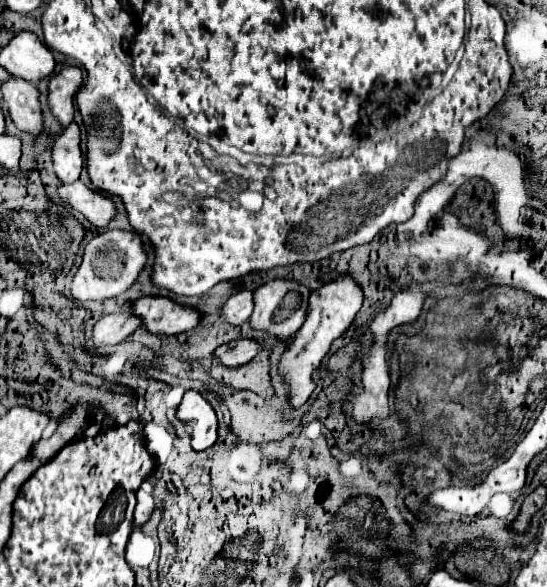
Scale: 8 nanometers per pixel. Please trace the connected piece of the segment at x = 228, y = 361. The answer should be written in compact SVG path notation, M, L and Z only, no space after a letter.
M238 338L238 340L232 340L232 342L216 348L214 356L220 360L220 364L236 368L236 366L250 362L260 350L262 350L260 344L246 340L246 338Z

